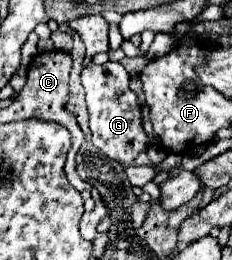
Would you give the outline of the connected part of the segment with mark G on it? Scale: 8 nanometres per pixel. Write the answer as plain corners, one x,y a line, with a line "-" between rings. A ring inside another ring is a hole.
107,61
103,65
91,63
83,69
81,83
87,91
93,145
109,159
115,159
121,165
131,165
133,159
147,149
149,137
145,135
141,125
141,107
137,103
137,95
129,89
129,73
123,69
121,63
113,61

